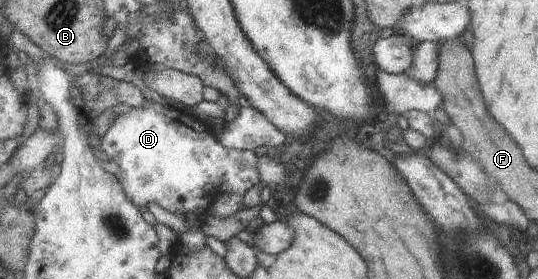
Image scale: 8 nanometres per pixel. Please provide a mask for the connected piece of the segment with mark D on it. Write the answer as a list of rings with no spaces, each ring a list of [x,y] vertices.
[[[146,99],[142,107],[130,106],[124,113],[116,115],[113,124],[104,134],[102,150],[109,160],[118,165],[122,174],[120,185],[133,204],[138,207],[148,207],[150,203],[156,203],[180,218],[190,213],[199,213],[200,219],[232,217],[244,207],[246,203],[244,197],[250,191],[250,187],[260,183],[259,157],[256,153],[252,150],[230,151],[214,137],[212,127],[200,121],[192,113],[150,99]]]

